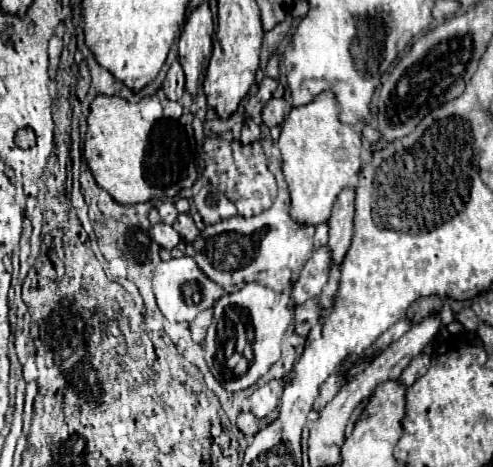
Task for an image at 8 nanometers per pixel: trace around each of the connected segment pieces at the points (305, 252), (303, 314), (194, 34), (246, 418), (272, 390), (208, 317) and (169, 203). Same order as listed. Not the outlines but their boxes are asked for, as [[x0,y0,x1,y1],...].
[[193,162,315,292],[295,300,327,336],[179,2,214,94],[237,412,259,436],[251,380,283,418],[191,308,213,344],[157,200,177,224]]

